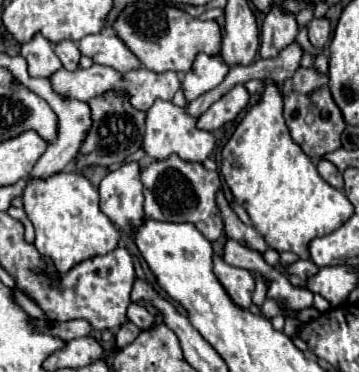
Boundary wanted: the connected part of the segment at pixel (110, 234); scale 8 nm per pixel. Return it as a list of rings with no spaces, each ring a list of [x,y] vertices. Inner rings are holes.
[[[60,173],[60,175],[52,175],[52,179],[36,179],[32,183],[28,183],[28,187],[24,189],[24,209],[28,213],[28,219],[32,221],[34,229],[36,229],[36,249],[50,257],[54,261],[54,265],[58,267],[60,273],[68,273],[74,265],[78,265],[84,259],[96,257],[96,255],[106,255],[110,253],[120,239],[120,231],[118,227],[100,211],[98,207],[98,189],[92,187],[92,183],[80,175],[80,173]]]

